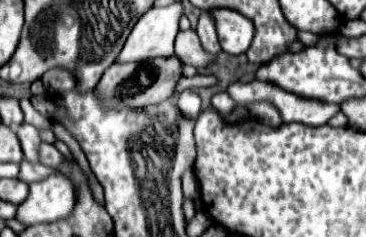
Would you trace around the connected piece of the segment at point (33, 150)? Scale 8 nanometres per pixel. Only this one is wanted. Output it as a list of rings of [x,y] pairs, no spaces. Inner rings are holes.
[[[21,124],[21,128],[17,130],[17,136],[19,136],[21,148],[23,148],[25,160],[39,162],[39,146],[43,142],[41,136],[39,136],[39,130],[33,128],[31,124]]]

